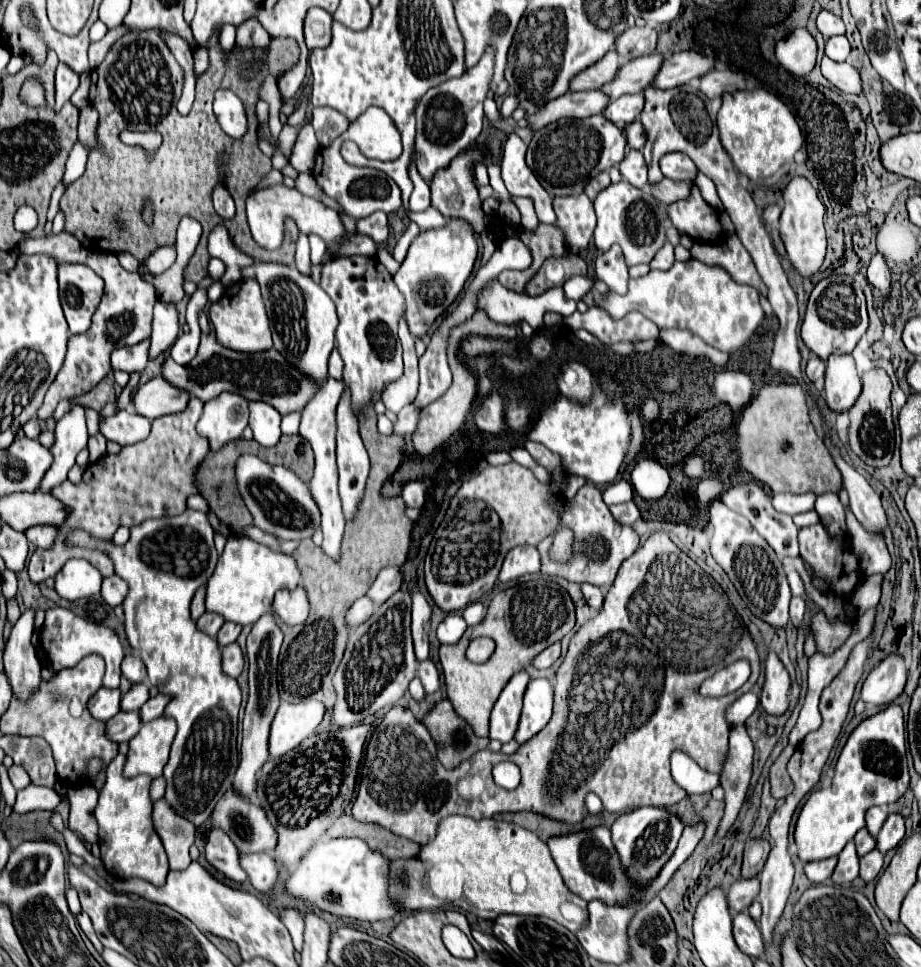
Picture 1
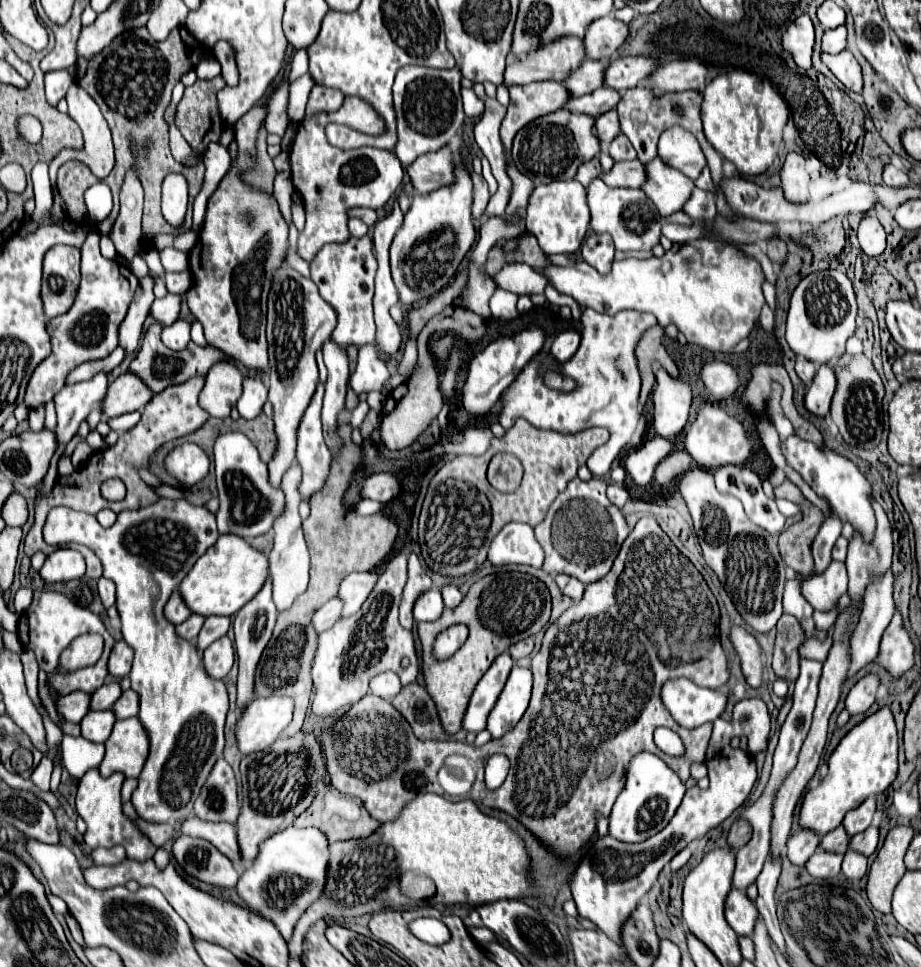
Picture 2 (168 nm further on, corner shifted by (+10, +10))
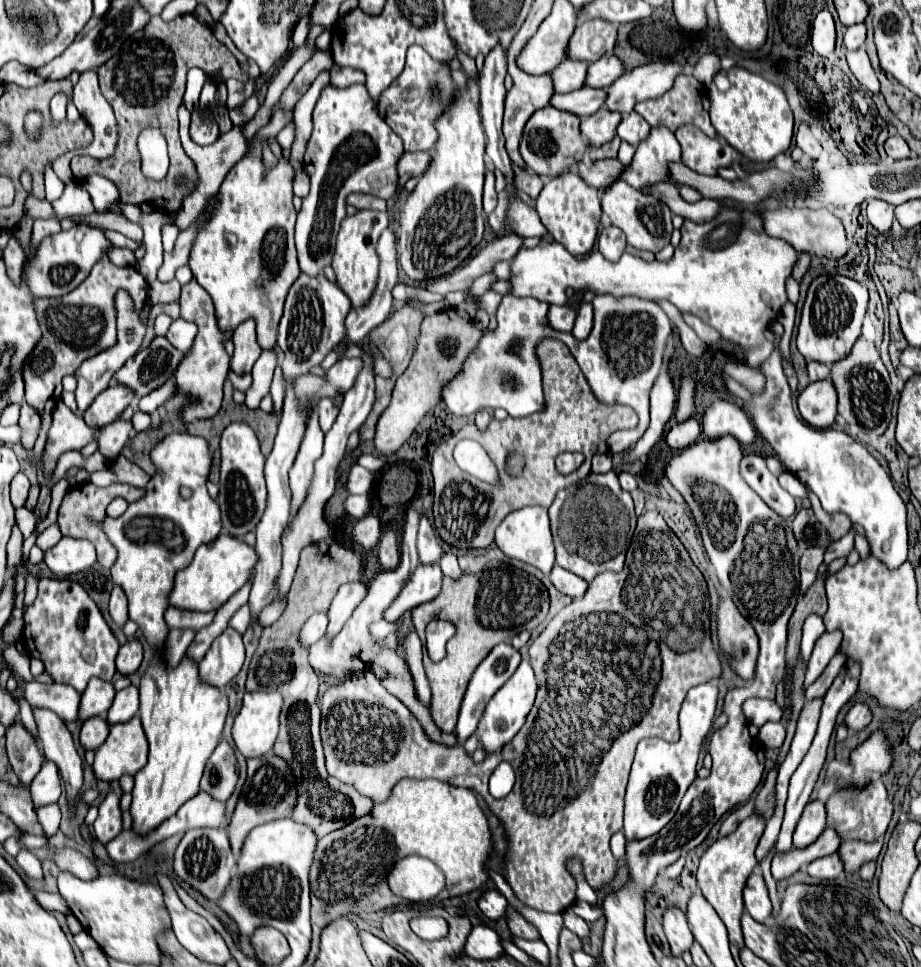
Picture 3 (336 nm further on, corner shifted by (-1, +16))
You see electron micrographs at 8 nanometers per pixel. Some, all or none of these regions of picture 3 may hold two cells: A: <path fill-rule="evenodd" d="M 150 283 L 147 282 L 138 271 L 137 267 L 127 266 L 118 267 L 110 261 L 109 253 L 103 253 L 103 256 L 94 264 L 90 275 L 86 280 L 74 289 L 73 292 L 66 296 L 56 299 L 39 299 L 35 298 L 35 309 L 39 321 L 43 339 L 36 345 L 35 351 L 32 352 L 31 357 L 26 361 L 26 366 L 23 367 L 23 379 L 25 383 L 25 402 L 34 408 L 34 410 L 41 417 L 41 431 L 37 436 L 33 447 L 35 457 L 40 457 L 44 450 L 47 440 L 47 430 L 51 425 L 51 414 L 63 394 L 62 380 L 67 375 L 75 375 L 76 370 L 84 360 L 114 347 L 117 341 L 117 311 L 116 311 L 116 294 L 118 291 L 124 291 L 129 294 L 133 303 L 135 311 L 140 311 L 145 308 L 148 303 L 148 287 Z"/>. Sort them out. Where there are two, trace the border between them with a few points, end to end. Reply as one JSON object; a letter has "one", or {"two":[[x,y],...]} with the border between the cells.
{"A":"one"}

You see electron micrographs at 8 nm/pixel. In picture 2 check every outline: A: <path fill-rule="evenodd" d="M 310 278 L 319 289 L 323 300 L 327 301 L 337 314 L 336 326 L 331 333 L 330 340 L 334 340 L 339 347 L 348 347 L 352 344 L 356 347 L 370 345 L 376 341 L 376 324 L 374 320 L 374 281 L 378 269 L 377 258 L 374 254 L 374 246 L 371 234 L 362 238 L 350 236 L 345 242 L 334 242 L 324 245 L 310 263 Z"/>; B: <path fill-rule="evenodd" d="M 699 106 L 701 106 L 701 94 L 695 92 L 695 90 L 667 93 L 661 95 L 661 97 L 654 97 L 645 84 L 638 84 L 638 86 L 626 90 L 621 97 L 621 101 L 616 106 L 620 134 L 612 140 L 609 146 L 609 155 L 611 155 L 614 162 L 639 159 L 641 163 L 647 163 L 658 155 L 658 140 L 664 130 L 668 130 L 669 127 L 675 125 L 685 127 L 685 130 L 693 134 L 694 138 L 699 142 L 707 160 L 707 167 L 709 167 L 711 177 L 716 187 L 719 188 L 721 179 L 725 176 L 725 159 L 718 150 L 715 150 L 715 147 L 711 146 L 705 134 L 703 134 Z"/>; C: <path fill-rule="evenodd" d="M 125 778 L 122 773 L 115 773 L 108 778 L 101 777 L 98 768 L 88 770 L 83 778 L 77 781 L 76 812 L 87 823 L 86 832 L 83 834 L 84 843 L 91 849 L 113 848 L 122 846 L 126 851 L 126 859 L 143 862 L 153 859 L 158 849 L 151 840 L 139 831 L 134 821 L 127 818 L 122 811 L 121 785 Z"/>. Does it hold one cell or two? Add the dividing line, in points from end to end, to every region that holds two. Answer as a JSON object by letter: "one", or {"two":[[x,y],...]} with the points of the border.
{"A":"one","B":{"two":[[620,133],[630,141],[638,158]]},"C":"one"}

